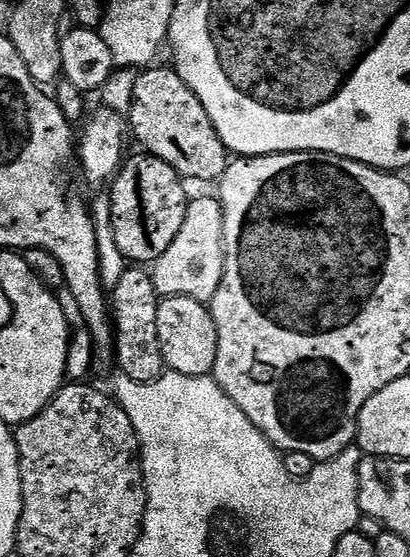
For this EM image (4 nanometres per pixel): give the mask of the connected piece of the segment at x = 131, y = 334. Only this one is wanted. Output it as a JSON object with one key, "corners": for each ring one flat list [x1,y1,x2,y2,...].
{"corners":[[132,269,116,283,116,288,110,291,110,310,114,320,114,346,116,348,115,366,120,366,119,374,130,381,149,383,158,381,166,373,162,345,158,341,158,309,162,298,154,289,151,274,144,269]]}

